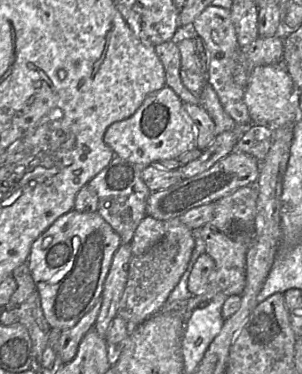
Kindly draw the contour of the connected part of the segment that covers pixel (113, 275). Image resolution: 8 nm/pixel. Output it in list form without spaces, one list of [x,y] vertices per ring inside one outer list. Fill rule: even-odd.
[[[130,243],[121,244],[113,256],[104,283],[101,309],[94,325],[96,332],[103,338],[106,338],[110,323],[117,316],[118,304],[127,283],[129,263],[132,257]]]

